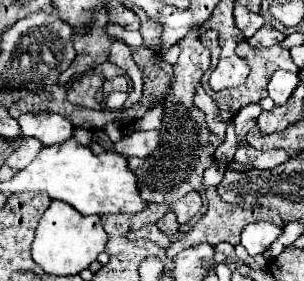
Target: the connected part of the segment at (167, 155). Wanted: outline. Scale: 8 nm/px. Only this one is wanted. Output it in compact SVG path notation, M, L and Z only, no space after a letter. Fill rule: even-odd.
M176 107L172 111L166 111L162 117L162 129L160 129L160 145L156 153L152 153L146 159L134 159L130 157L130 169L138 177L138 189L142 199L150 203L170 203L182 199L190 191L198 191L203 198L201 210L192 219L184 224L179 225L179 231L189 231L194 223L206 213L208 203L204 192L206 187L202 185L202 175L204 171L212 165L214 161L214 151L224 143L224 139L216 137L214 133L208 131L204 113L198 107Z

